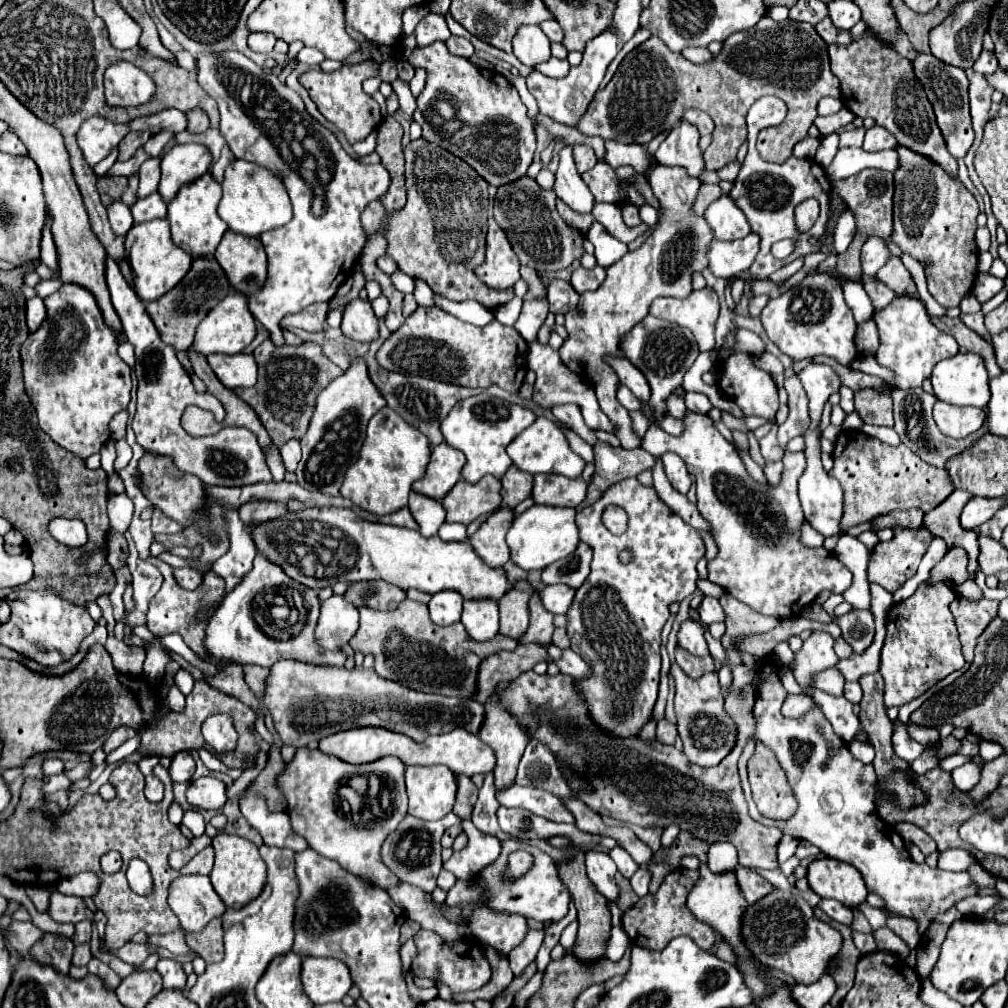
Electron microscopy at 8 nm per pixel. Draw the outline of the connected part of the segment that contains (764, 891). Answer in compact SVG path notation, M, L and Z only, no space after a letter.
M736 867L736 877L738 877L738 885L742 889L742 895L746 897L748 903L756 903L758 899L762 899L774 891L774 885L770 881L762 879L758 873L754 873L746 867Z

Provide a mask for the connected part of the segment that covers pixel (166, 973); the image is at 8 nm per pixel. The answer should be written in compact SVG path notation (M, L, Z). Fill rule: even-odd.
M160 959L156 969L162 973L162 981L166 989L184 989L186 985L186 973L178 961L172 959Z

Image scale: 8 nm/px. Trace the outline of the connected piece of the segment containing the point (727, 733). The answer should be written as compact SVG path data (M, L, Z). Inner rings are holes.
M672 663L670 675L676 683L676 697L674 697L674 711L678 719L678 735L684 743L684 755L688 761L710 767L718 765L732 749L736 741L736 723L724 713L722 689L718 683L716 673L706 673L700 679L690 679L682 673L678 663Z

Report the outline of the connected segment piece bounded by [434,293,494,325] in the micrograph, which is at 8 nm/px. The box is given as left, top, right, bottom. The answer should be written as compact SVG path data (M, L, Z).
M434 293L434 301L440 309L444 311L450 311L454 317L462 319L462 321L468 321L468 323L474 323L474 325L486 325L488 319L494 319L492 311L486 309L482 303L470 299L470 301L452 301L440 293Z

